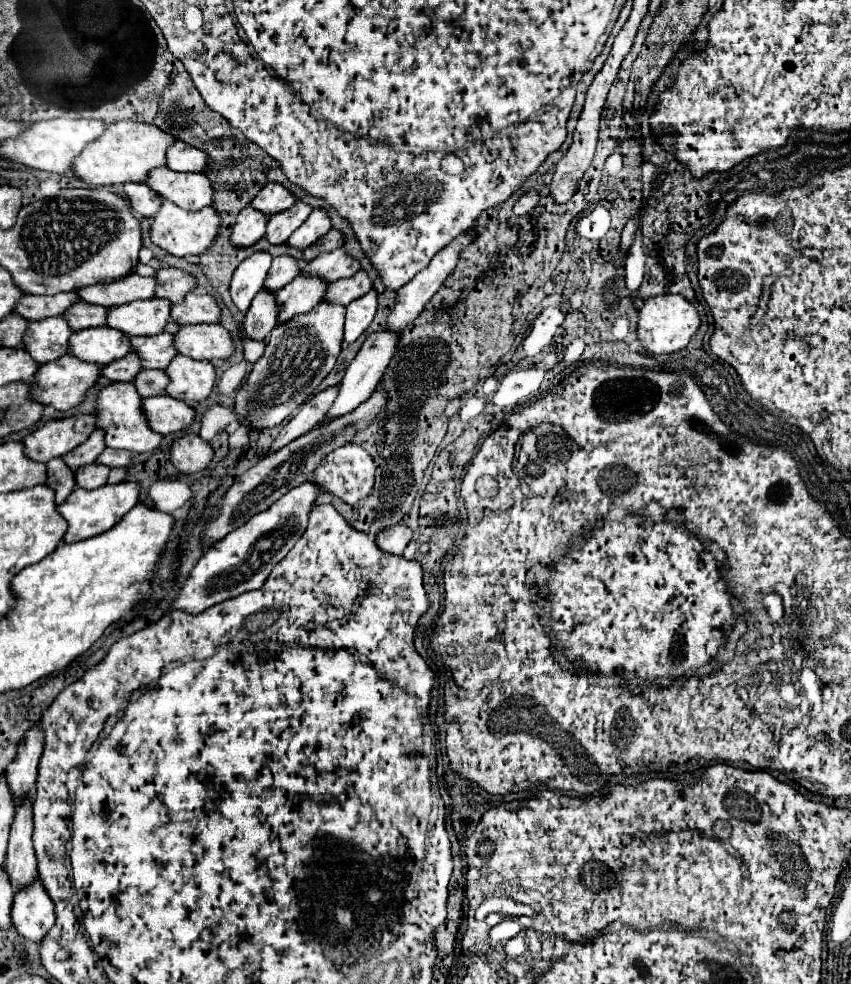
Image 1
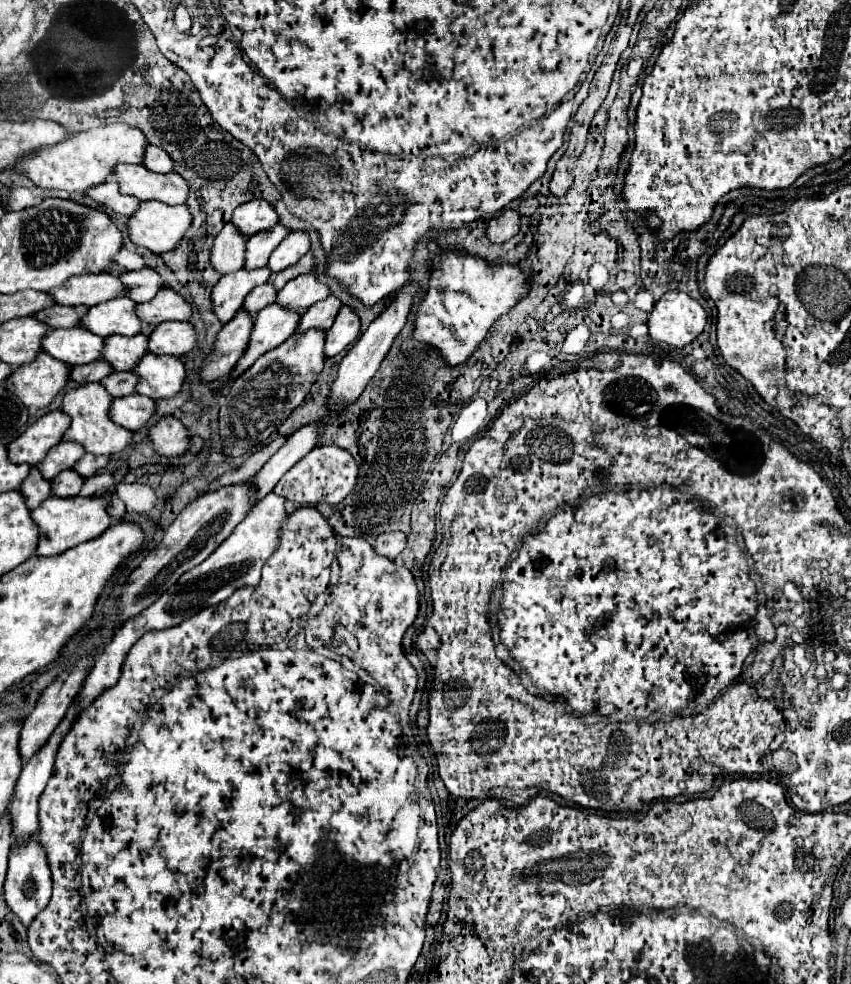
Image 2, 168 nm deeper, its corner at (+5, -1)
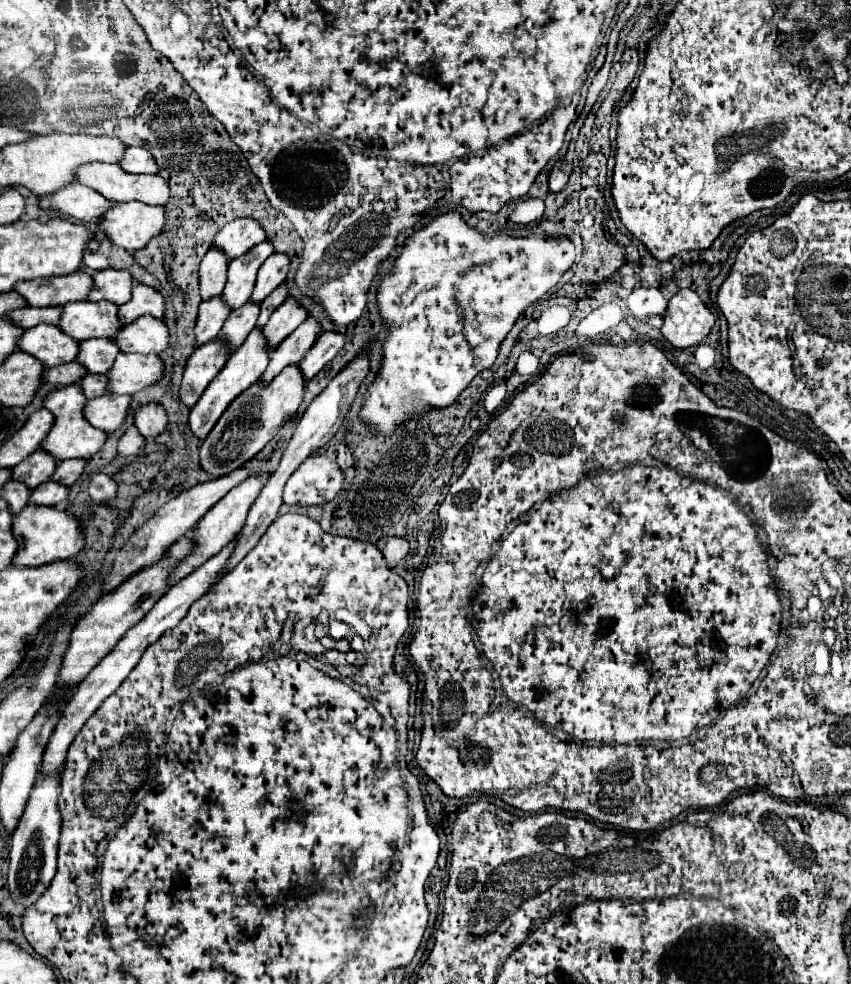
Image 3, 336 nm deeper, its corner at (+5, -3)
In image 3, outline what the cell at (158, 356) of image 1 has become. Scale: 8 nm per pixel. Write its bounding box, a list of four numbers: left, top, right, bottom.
[79,339,121,373]

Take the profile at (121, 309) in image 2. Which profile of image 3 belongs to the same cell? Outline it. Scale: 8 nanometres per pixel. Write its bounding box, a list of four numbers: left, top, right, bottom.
[57,301,121,339]

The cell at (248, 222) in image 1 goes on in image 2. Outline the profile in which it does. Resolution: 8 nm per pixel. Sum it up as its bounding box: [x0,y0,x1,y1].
[211,223,249,275]

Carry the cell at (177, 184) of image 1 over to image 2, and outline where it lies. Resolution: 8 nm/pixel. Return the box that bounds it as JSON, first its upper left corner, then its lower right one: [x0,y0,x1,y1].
[115,165,189,205]

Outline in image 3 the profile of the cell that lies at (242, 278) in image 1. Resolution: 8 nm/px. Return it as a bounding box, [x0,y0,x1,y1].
[195,297,229,347]

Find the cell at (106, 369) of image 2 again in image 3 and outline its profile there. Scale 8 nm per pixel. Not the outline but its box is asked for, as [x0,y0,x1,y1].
[43,361,87,385]

